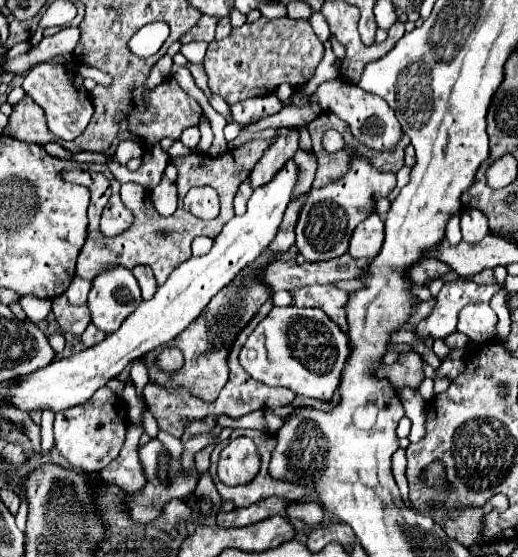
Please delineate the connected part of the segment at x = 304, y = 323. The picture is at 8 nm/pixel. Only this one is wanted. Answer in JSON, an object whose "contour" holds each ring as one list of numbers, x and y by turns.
{"contour":[[273,307,247,337,239,361,243,369,265,385,291,389,295,395,329,401,339,385,339,375,349,355,341,327,319,307]]}

